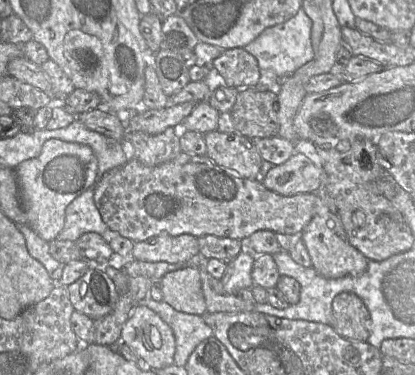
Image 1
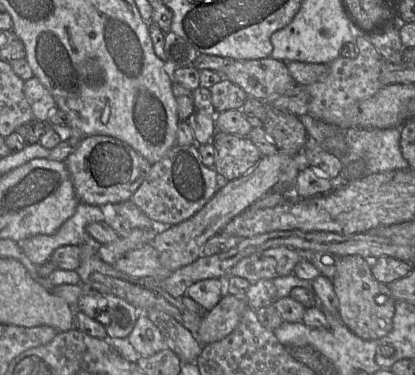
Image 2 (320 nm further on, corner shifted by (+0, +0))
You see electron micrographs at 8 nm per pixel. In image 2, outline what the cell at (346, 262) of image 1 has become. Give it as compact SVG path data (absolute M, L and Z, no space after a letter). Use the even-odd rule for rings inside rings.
M359 255L340 257L331 282L339 300L338 316L350 331L364 340L376 340L392 330L396 299L387 284L374 278L370 260Z

